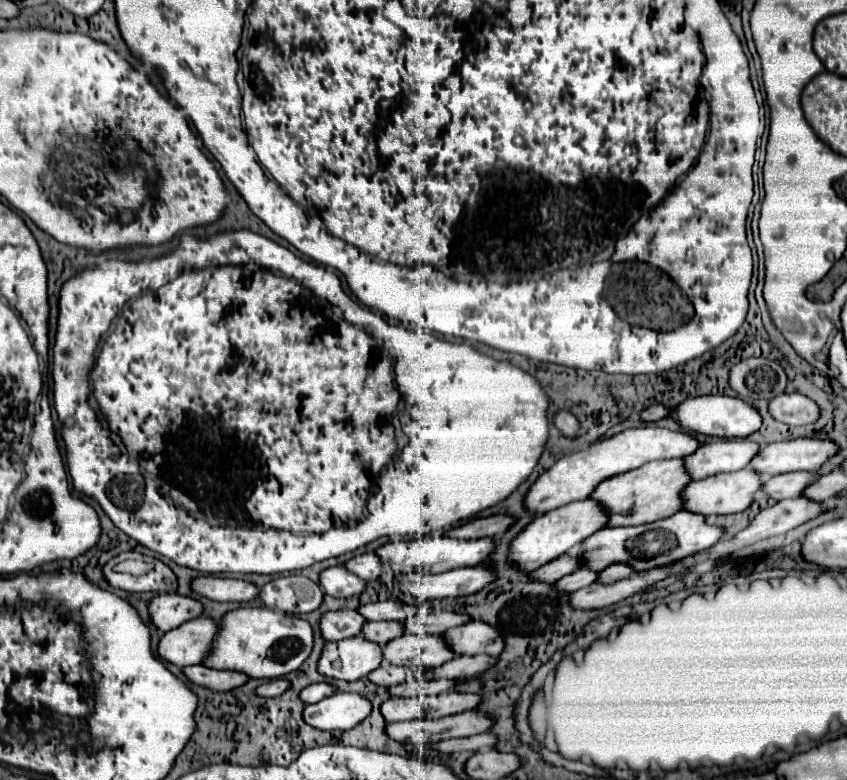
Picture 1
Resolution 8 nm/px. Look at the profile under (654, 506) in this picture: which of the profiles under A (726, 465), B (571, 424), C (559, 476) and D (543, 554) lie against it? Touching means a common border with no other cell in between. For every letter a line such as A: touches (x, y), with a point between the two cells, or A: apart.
A: touches (687, 469)
B: apart
C: touches (633, 469)
D: touches (604, 508)

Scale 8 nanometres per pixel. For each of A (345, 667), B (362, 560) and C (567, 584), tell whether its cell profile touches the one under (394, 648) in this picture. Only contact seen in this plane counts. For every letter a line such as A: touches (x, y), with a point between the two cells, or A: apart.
A: touches (383, 654)
B: apart
C: apart

